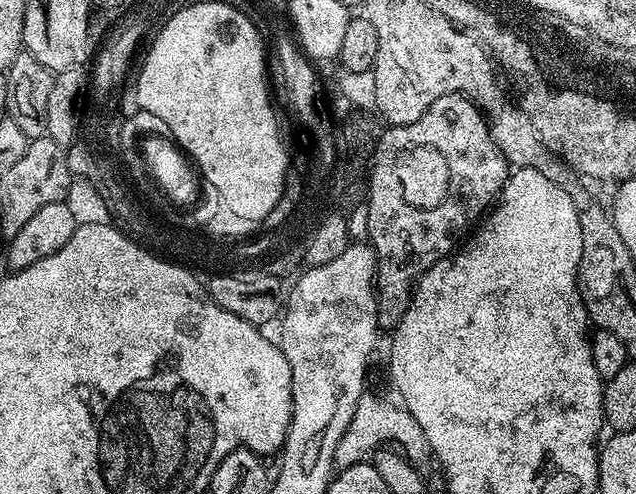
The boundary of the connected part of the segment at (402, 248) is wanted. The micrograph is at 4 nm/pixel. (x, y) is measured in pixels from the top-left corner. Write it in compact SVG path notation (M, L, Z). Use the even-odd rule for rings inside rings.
M464 94L439 96L439 100L435 100L435 104L431 104L431 108L423 112L423 116L419 116L419 120L402 126L389 126L388 130L392 132L393 140L401 142L401 164L389 164L389 166L385 164L383 186L379 180L379 192L377 192L377 184L371 189L375 200L385 196L387 224L383 224L383 228L377 228L377 234L387 234L387 236L367 238L367 242L372 246L373 255L377 258L377 268L383 268L383 272L377 272L375 279L375 288L385 288L385 290L375 290L376 294L383 294L385 298L385 300L377 300L377 324L382 331L392 332L399 324L403 312L407 312L409 307L405 303L405 294L413 297L417 279L438 262L440 255L453 252L458 245L456 242L461 238L461 233L473 221L476 223L494 205L495 199L505 189L505 181L511 173L511 162L508 162L510 159L506 154L499 152L489 131L486 115Z

